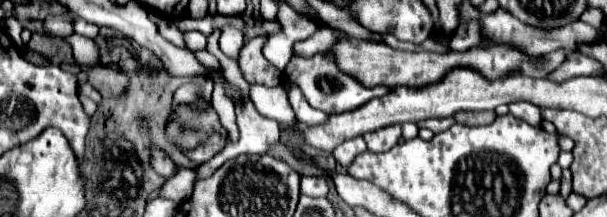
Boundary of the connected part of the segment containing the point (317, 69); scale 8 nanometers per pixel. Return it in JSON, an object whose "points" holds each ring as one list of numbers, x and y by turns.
{"points":[[318,52,310,58,304,58,304,56,294,56,286,70,284,70,284,78,292,84,296,84,304,98,308,100,308,104,316,110,322,110,326,114,342,114,342,112,350,112,350,110,356,110,360,106,364,106,366,102,370,102,372,98,380,98,380,96,386,96,390,94,390,88,388,86,374,86,374,88,366,88,362,82,358,82,356,78,352,78,350,74,342,72,338,62,336,62,336,56,334,54,326,54,326,52]]}

